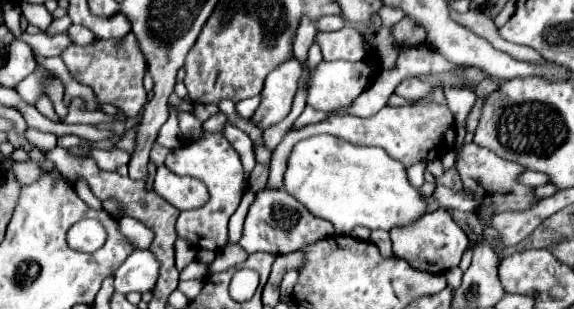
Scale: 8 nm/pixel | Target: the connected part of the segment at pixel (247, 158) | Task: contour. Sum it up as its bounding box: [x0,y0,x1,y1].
[222,122,256,193]

